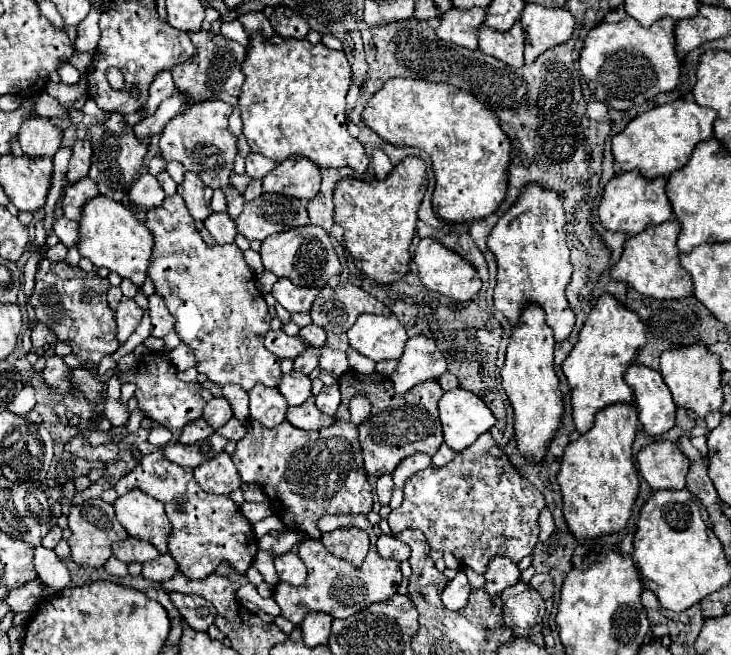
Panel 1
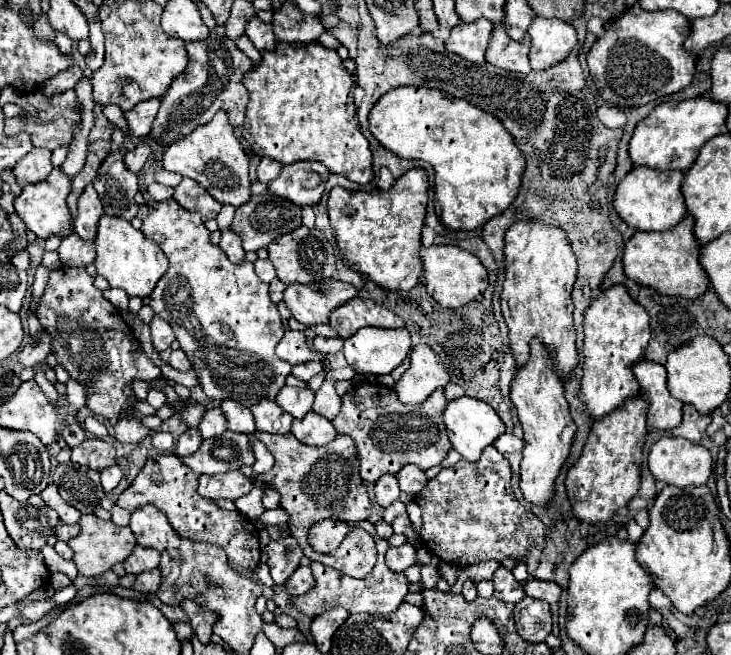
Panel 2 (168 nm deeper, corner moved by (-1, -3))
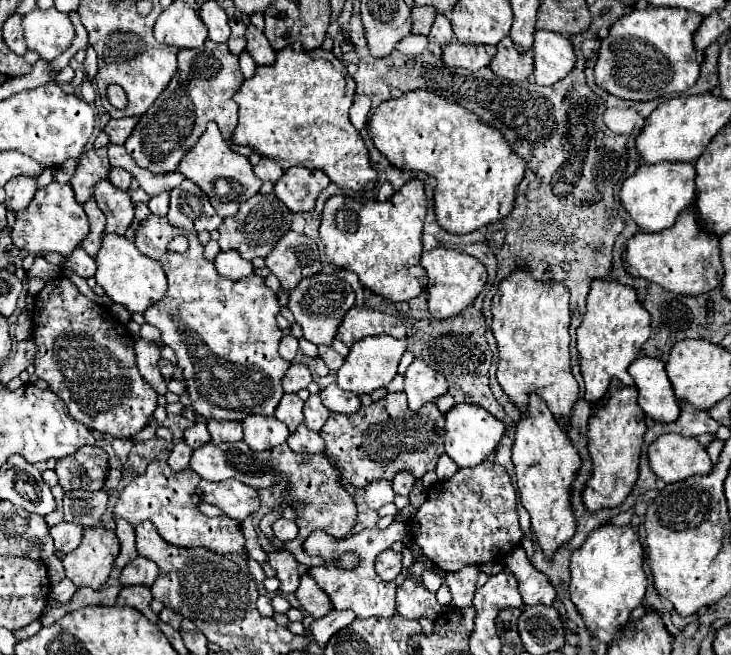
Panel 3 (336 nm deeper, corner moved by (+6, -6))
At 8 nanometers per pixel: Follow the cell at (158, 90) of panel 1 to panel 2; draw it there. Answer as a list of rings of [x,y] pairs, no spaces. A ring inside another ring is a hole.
[[[151,98],[151,100],[141,102],[133,110],[125,112],[125,120],[129,124],[131,136],[145,138],[151,130],[151,124],[153,124],[153,118],[157,116],[157,110],[159,110],[159,98]]]

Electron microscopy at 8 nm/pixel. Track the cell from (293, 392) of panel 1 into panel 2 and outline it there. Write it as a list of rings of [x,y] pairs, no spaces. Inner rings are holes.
[[[285,386],[279,396],[275,398],[275,402],[289,412],[293,418],[301,420],[313,406],[313,390],[311,388],[293,388],[293,386]]]

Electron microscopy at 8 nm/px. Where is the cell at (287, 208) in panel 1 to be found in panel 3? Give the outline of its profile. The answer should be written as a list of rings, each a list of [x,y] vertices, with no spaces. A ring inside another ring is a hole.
[[[258,193],[252,199],[248,199],[246,203],[242,203],[236,215],[226,217],[222,221],[222,225],[218,227],[220,249],[222,251],[236,249],[236,251],[240,251],[242,259],[246,259],[246,261],[250,261],[254,257],[266,257],[272,251],[272,247],[276,245],[276,241],[280,241],[280,237],[284,237],[288,233],[292,221],[294,221],[292,211],[280,199],[276,199],[276,195]]]

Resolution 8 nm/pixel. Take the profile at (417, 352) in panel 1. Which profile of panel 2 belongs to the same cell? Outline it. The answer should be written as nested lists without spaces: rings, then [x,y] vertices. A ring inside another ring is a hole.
[[[419,344],[411,354],[409,370],[397,380],[395,392],[403,404],[421,404],[429,394],[447,384],[449,372],[439,362],[437,354],[427,344]]]

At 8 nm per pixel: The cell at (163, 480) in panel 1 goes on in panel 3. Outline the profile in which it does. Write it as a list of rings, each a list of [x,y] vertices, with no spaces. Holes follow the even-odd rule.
[[[154,459],[142,475],[136,475],[128,487],[122,489],[118,503],[114,507],[114,515],[138,525],[144,519],[150,519],[162,539],[176,547],[206,547],[220,555],[240,555],[244,553],[244,535],[240,523],[222,515],[222,517],[206,517],[194,503],[192,495],[200,477],[186,469],[186,471],[172,471],[164,459]]]

